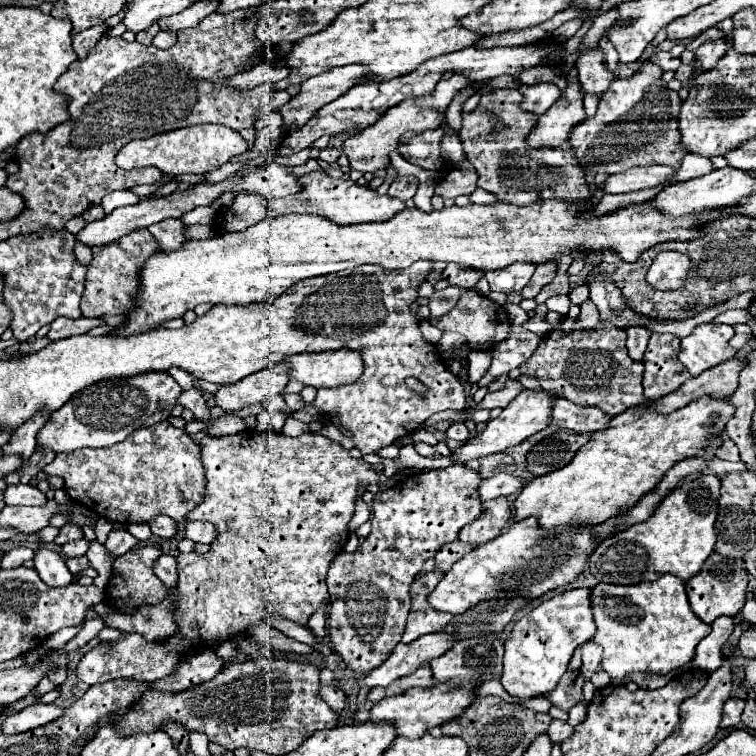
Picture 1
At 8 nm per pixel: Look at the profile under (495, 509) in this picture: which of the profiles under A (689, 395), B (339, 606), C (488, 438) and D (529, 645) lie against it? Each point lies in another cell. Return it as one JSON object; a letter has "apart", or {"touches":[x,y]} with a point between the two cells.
{"A":"apart","B":{"touches":[471,521]},"C":"apart","D":"apart"}

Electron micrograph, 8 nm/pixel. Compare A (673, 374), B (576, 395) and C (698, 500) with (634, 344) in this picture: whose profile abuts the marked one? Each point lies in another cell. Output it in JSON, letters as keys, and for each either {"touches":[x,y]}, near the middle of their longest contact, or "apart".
{"A":{"touches":[647,346]},"B":{"touches":[626,350]},"C":"apart"}

